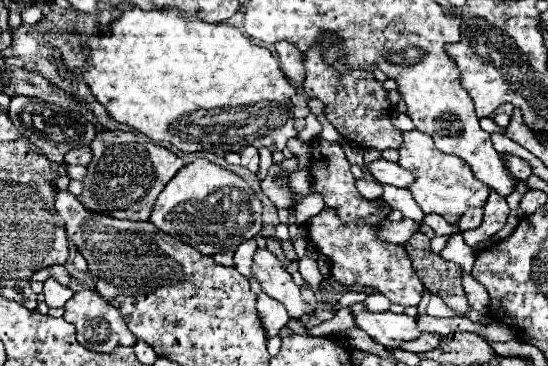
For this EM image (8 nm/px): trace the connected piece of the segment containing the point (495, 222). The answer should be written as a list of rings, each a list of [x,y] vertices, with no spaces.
[[[495,192],[489,194],[487,204],[485,204],[483,208],[485,208],[485,216],[483,216],[481,226],[475,228],[475,230],[465,230],[465,232],[461,232],[463,240],[465,240],[473,250],[477,250],[483,240],[487,240],[487,238],[491,238],[495,232],[499,232],[499,230],[505,226],[507,214],[509,214],[509,206],[507,206],[505,198],[499,196],[499,194],[495,194]]]

